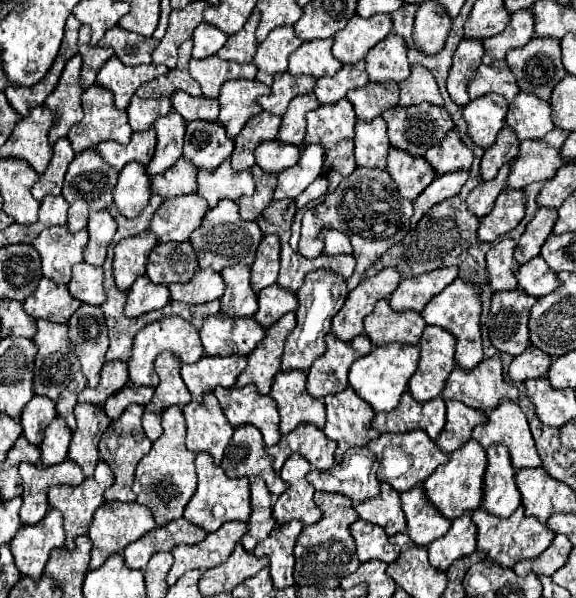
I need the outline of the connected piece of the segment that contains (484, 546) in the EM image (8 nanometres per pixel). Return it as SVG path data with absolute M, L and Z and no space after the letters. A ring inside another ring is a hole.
M517 507L517 511L507 519L495 517L495 515L487 513L485 509L477 509L477 511L473 511L473 521L479 531L477 533L477 545L479 545L477 549L487 551L489 559L497 561L503 567L513 567L517 561L537 557L539 553L543 553L549 547L549 543L555 537L555 531L551 531L545 523L539 523L535 517L527 517L523 513L523 507Z

